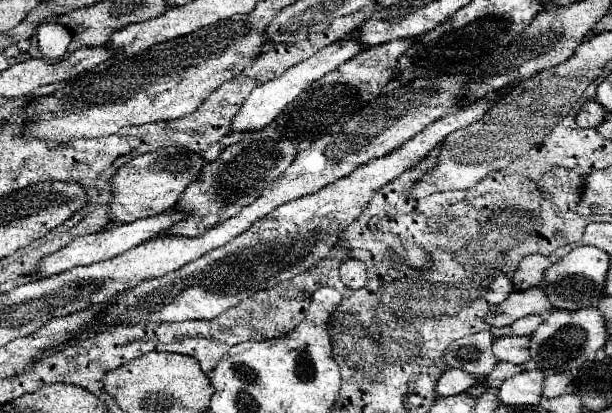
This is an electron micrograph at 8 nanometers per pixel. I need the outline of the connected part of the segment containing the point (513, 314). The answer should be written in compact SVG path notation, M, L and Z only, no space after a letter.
M535 286L525 292L521 292L521 290L513 292L513 296L509 296L509 300L491 308L491 312L487 314L485 320L491 326L509 326L523 316L543 314L549 310L553 310L553 304L547 300L545 288Z

